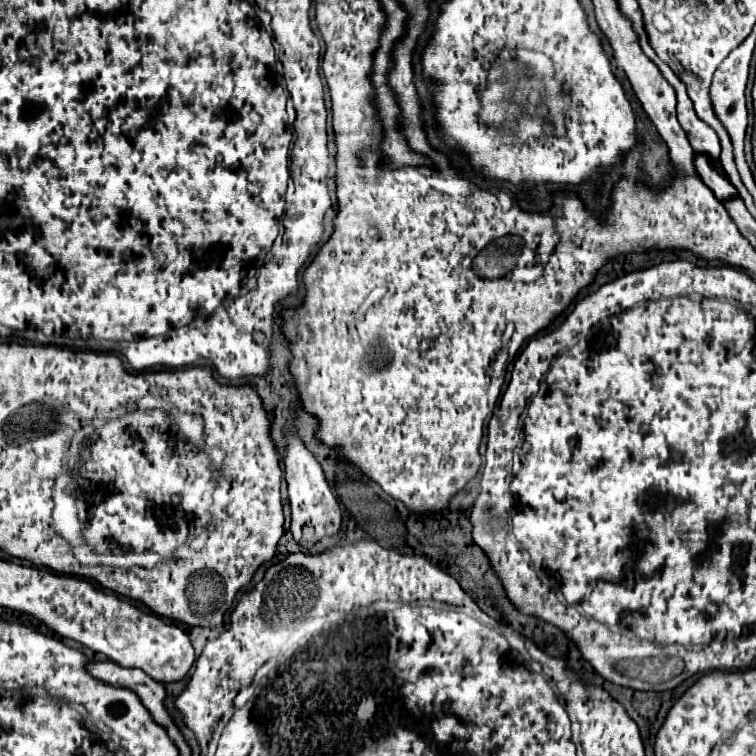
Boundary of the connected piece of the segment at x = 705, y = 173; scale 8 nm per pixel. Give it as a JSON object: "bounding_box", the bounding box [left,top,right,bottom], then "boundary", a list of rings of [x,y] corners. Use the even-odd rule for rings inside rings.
{"bounding_box":[694,153,738,201],"boundary":[[[694,153],[694,167],[698,169],[700,179],[712,189],[712,193],[714,193],[720,201],[726,201],[726,199],[732,199],[732,197],[738,195],[736,189],[730,185],[726,173],[722,173],[722,165],[720,165],[720,163],[716,163],[716,171],[714,171],[706,157]]]}

